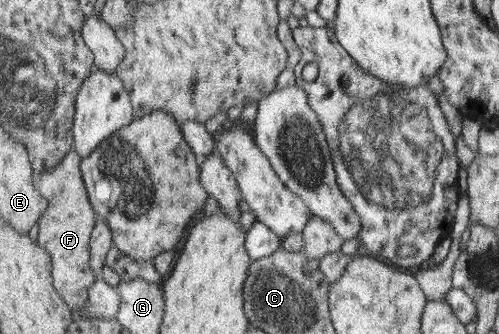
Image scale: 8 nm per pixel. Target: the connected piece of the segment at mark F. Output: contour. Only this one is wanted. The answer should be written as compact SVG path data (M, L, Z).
M73 150L73 153L67 155L59 166L35 176L37 190L49 202L39 221L39 244L53 257L55 276L53 283L65 303L73 307L76 315L77 311L87 303L89 287L92 287L98 278L92 267L92 235L101 214L97 214L97 210L93 208L89 199L91 195L84 176L81 175L80 162L84 159L85 156Z

